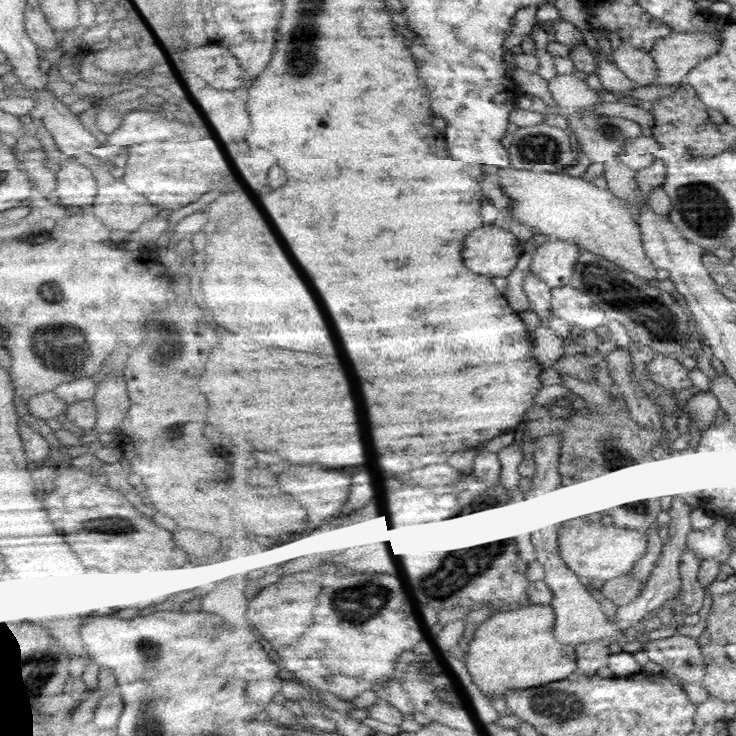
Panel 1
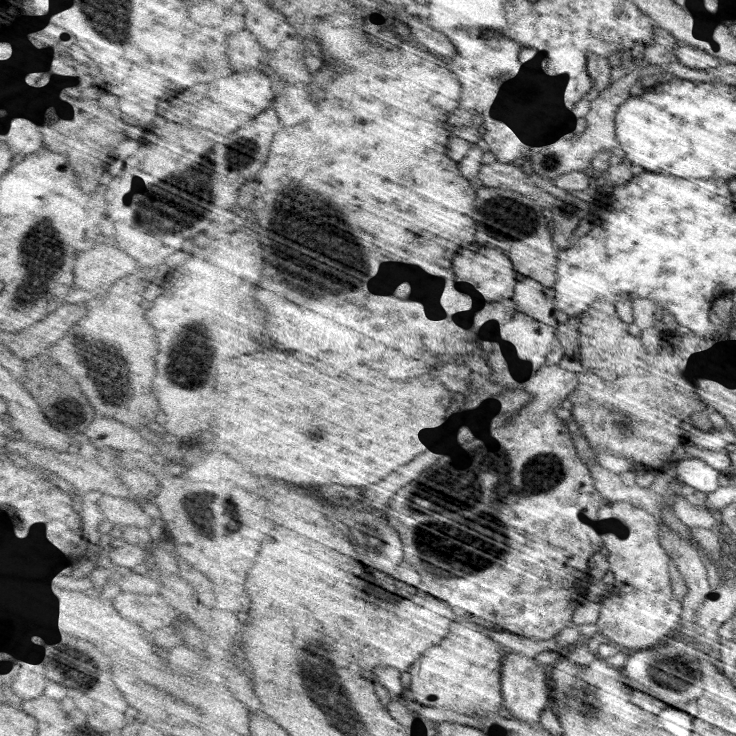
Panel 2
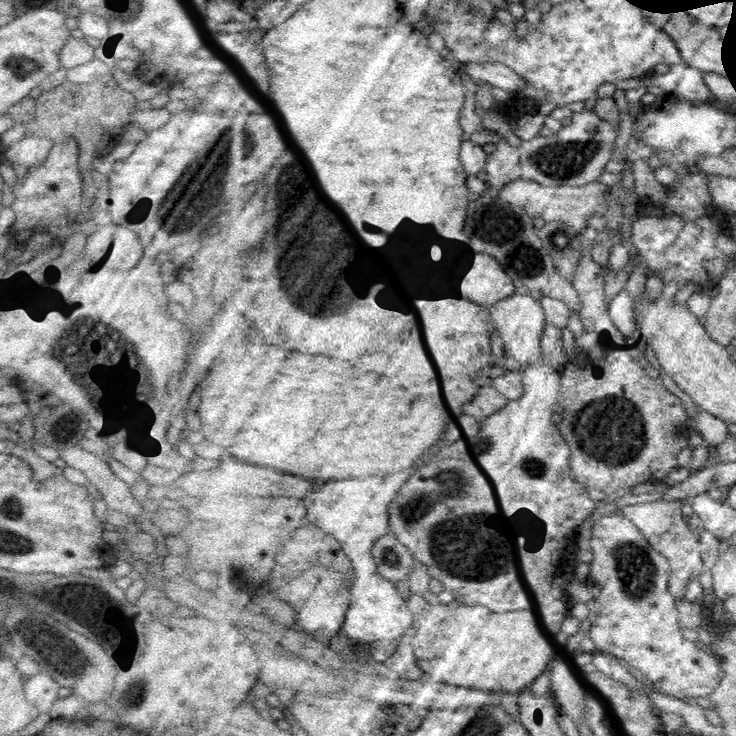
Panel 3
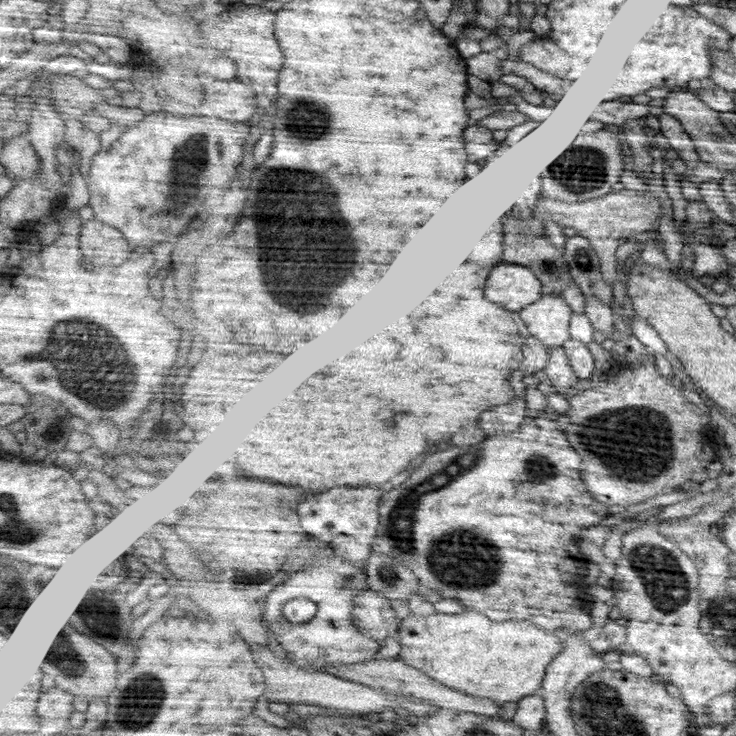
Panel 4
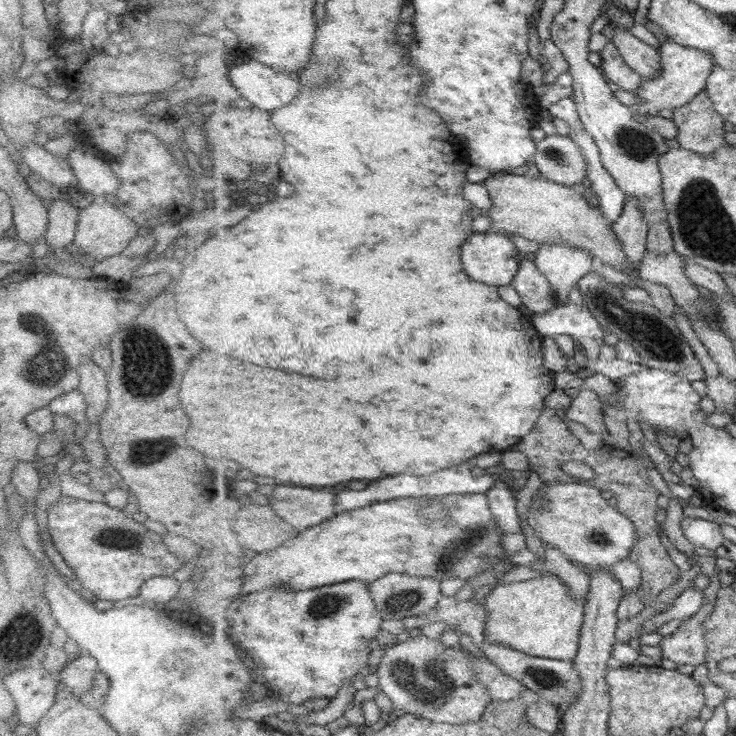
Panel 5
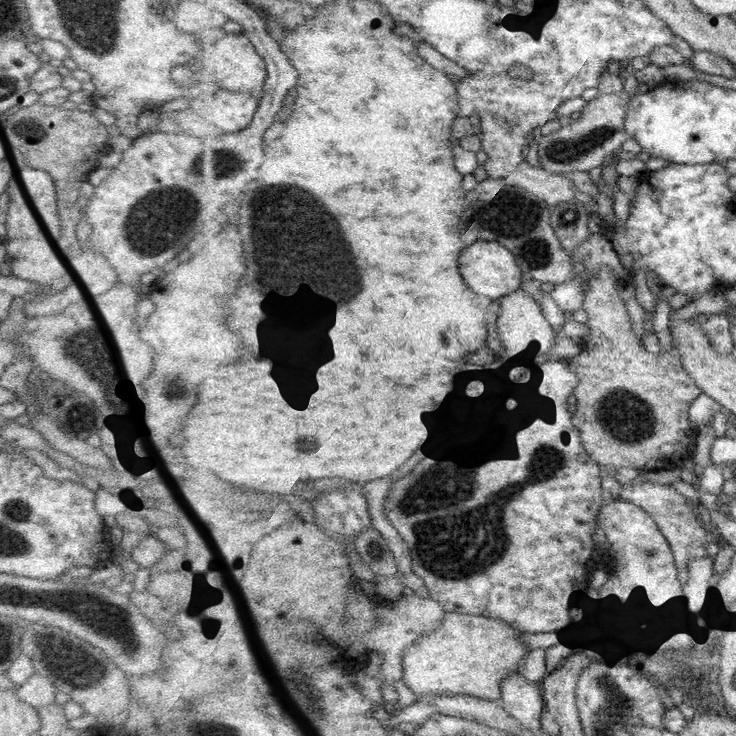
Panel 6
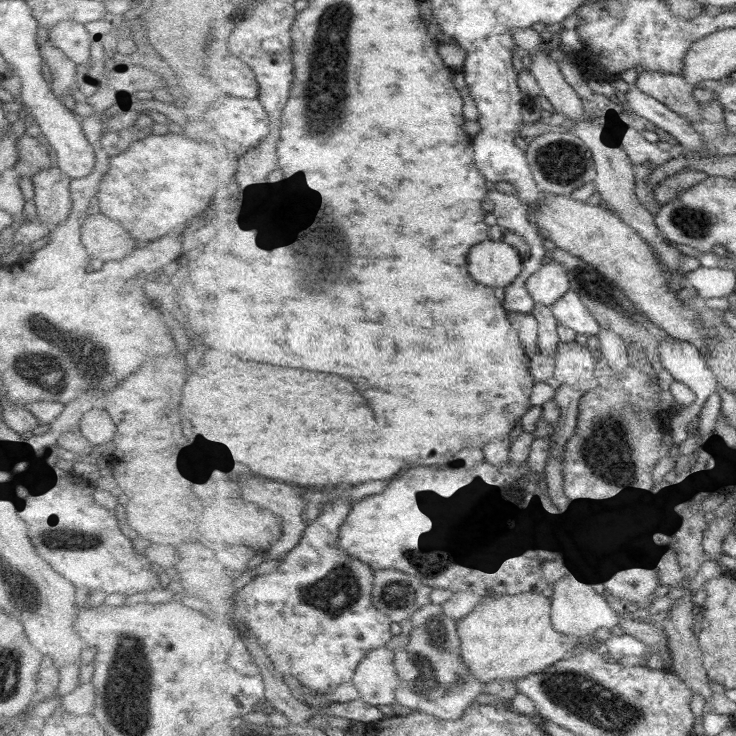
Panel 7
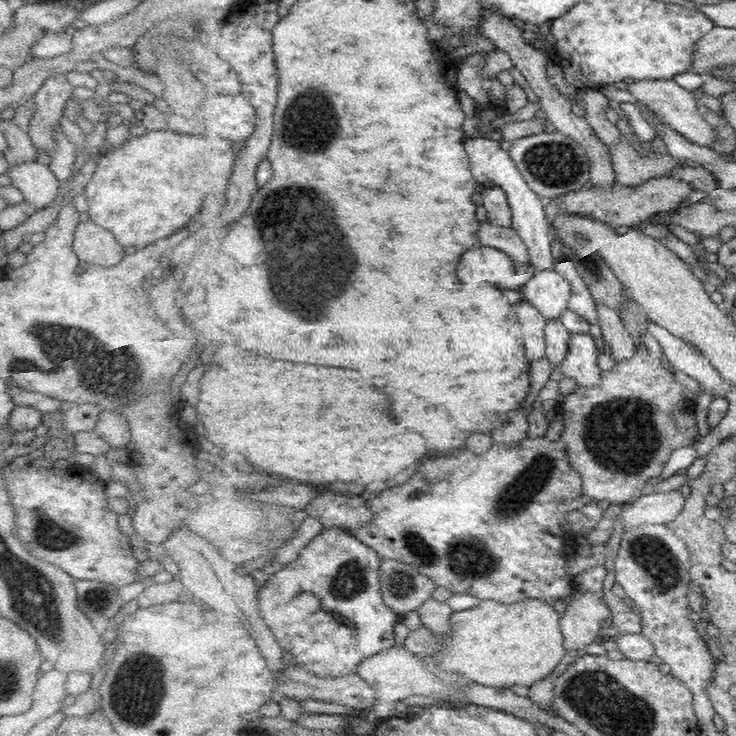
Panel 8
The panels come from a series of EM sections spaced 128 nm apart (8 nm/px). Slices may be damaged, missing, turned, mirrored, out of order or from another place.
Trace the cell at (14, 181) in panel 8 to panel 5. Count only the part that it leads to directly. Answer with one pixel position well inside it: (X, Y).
(62, 216)

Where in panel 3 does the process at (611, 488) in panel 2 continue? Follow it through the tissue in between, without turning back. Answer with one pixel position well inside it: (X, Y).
(662, 522)

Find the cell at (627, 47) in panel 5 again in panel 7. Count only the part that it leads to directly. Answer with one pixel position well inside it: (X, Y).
(674, 90)

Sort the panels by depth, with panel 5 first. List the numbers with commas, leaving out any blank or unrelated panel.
5, 1, 7, 8, 4, 3, 6, 2

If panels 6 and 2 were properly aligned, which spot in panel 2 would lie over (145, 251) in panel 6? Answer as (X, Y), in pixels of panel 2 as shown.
(159, 238)

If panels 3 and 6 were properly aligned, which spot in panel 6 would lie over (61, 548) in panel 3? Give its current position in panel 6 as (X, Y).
(69, 549)

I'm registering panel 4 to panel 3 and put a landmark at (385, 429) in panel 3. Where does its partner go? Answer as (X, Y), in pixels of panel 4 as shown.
(378, 436)

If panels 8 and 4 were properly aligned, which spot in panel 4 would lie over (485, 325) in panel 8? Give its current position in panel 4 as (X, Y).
(489, 339)

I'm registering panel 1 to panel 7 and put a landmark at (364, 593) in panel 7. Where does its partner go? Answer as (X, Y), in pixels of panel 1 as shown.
(394, 597)

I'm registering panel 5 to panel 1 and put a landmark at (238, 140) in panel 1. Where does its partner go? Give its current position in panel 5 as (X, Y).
(267, 151)

